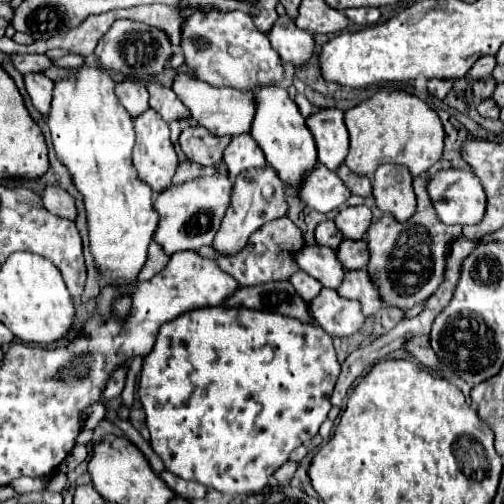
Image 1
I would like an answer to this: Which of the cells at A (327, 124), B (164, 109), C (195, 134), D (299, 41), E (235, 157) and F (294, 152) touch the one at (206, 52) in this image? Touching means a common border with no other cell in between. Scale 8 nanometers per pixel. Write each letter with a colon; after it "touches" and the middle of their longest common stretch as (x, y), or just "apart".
A: apart
B: apart
C: apart
D: touches (273, 47)
E: apart
F: touches (264, 84)

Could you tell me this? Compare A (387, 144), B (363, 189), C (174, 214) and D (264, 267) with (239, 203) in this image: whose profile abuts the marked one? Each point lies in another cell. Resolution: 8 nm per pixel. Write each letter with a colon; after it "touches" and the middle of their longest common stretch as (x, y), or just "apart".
A: apart
B: apart
C: touches (224, 212)
D: touches (247, 241)

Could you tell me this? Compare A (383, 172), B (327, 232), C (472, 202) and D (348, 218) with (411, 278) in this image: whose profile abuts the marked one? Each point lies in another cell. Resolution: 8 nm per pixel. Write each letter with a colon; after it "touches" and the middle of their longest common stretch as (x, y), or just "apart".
A: touches (415, 206)
B: apart
C: touches (432, 204)
D: touches (367, 229)

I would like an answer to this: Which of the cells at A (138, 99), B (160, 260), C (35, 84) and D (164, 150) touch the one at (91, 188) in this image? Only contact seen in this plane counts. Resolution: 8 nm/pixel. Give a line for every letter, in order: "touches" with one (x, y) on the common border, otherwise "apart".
A: touches (120, 102)
B: touches (145, 261)
C: touches (51, 99)
D: touches (132, 160)

